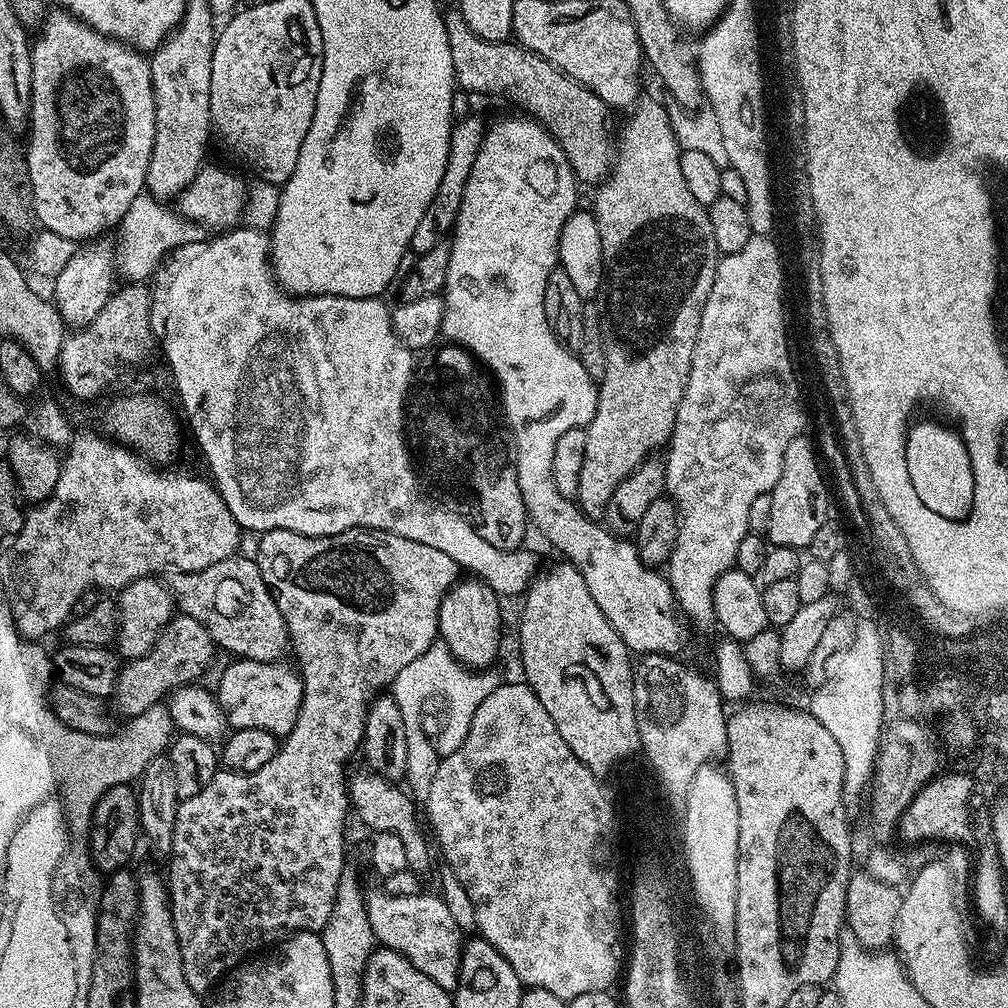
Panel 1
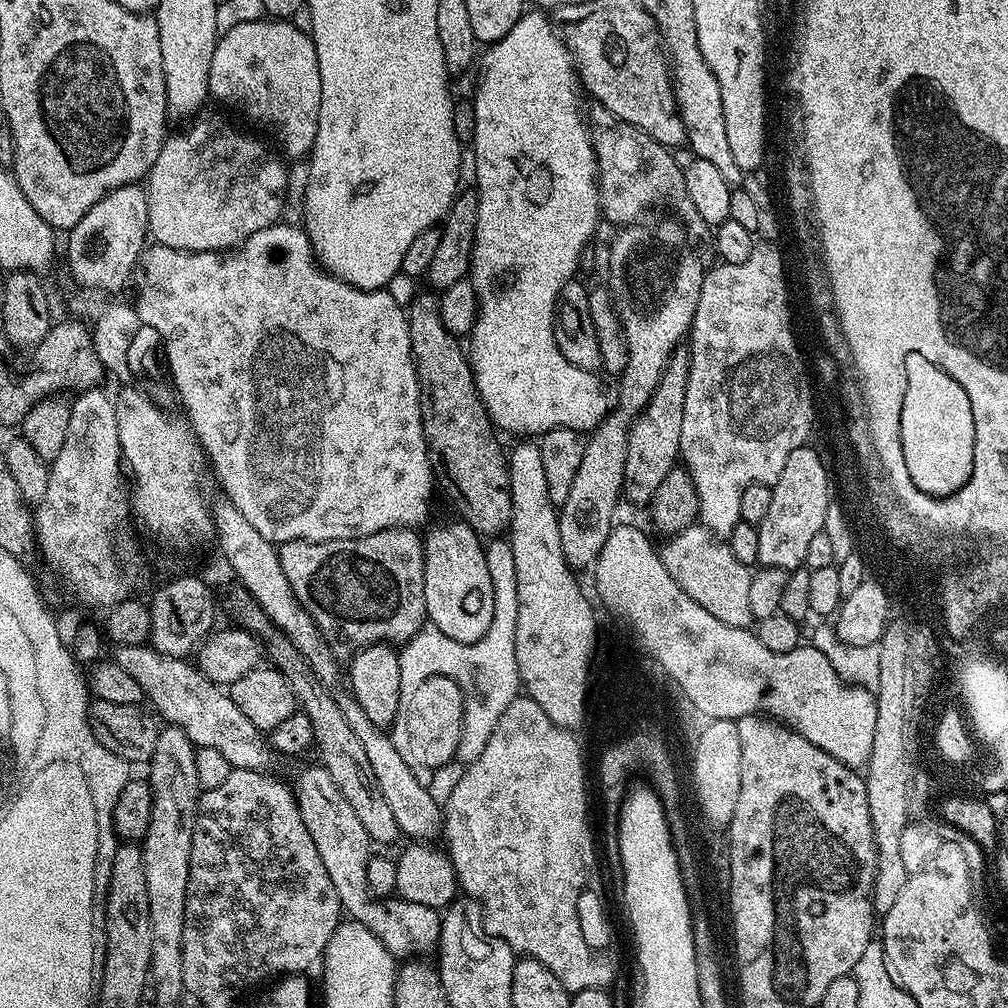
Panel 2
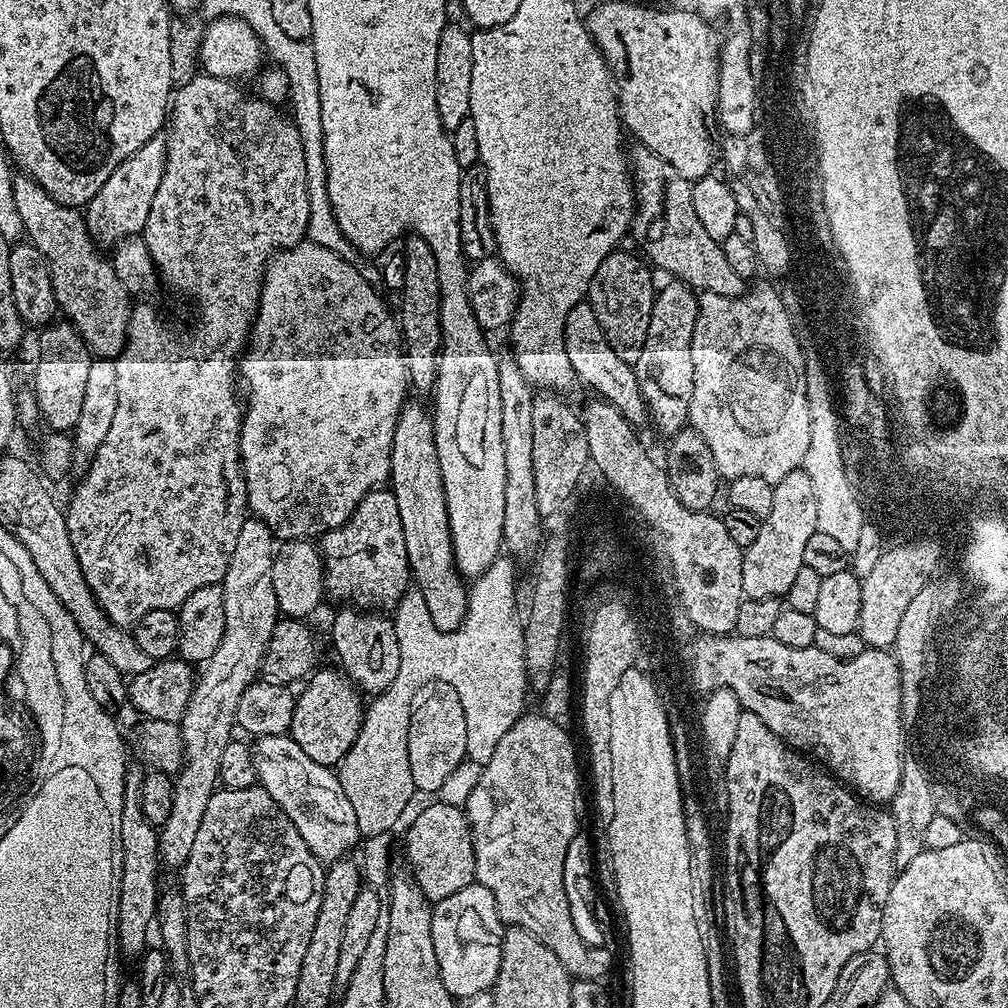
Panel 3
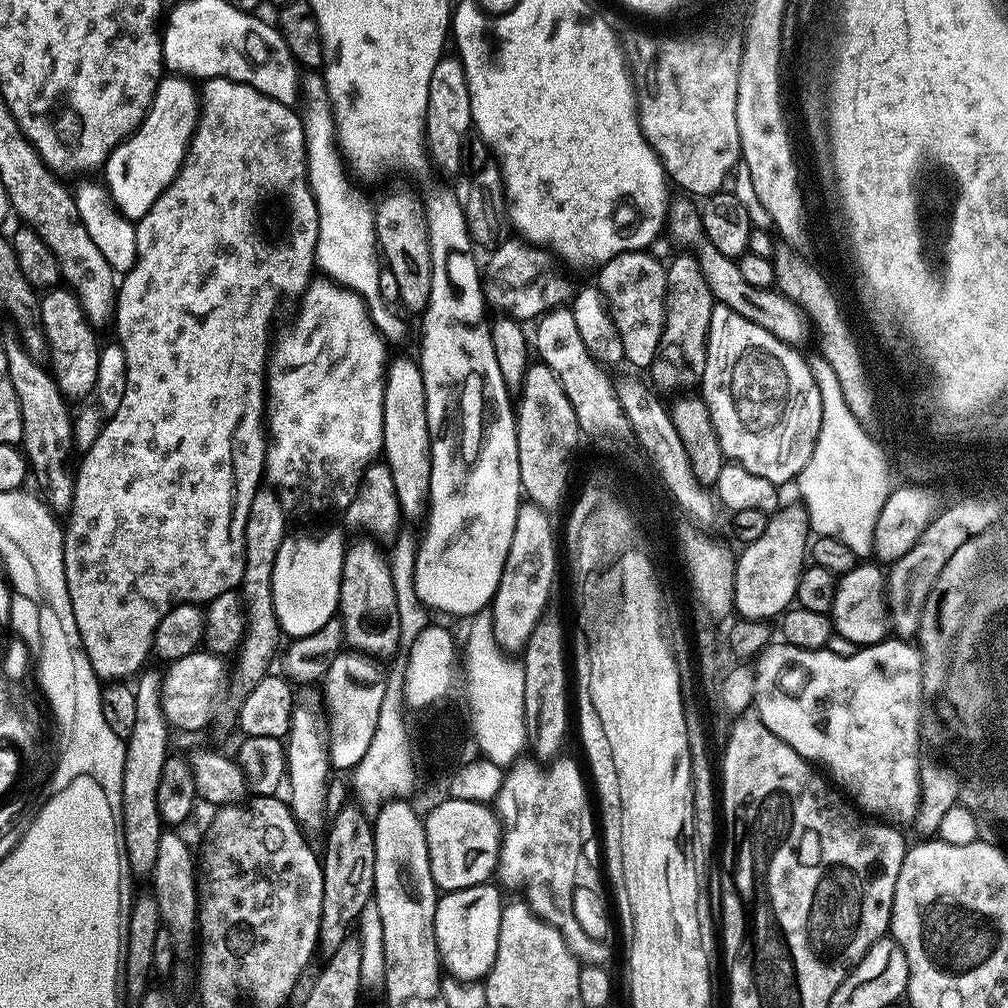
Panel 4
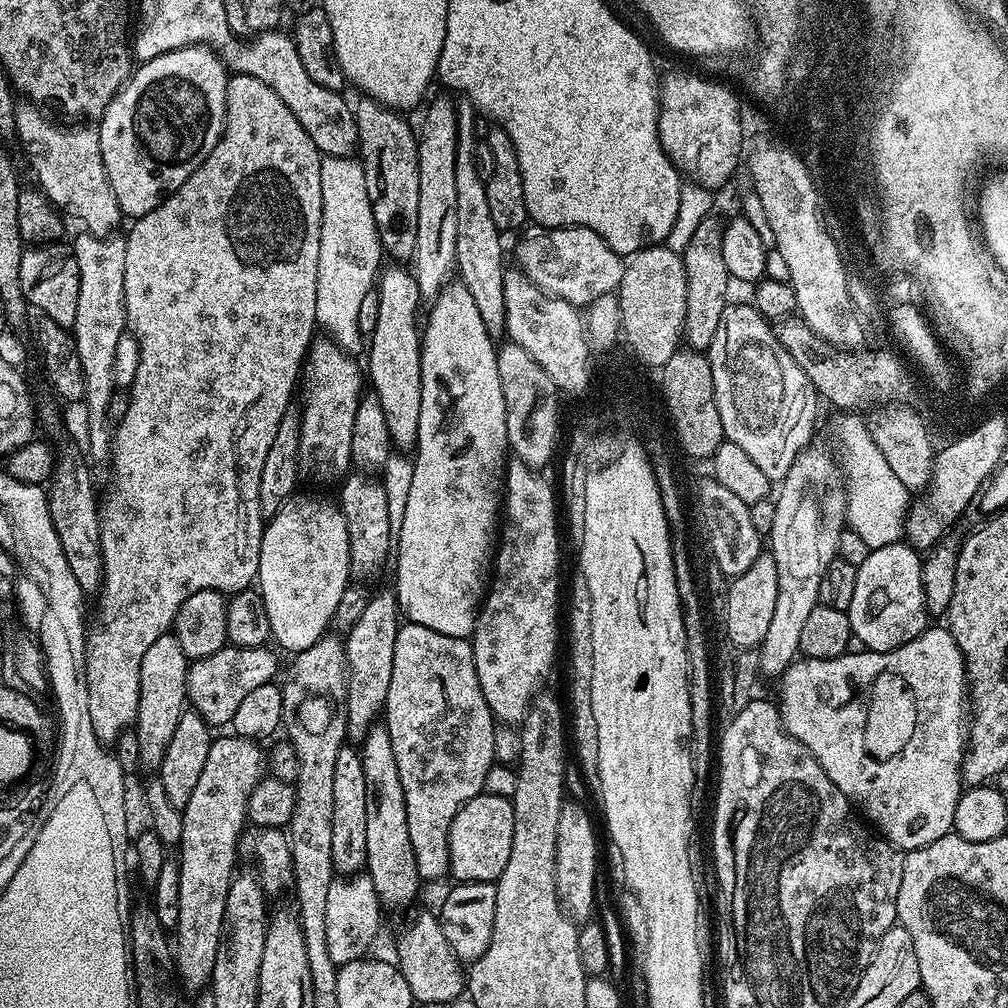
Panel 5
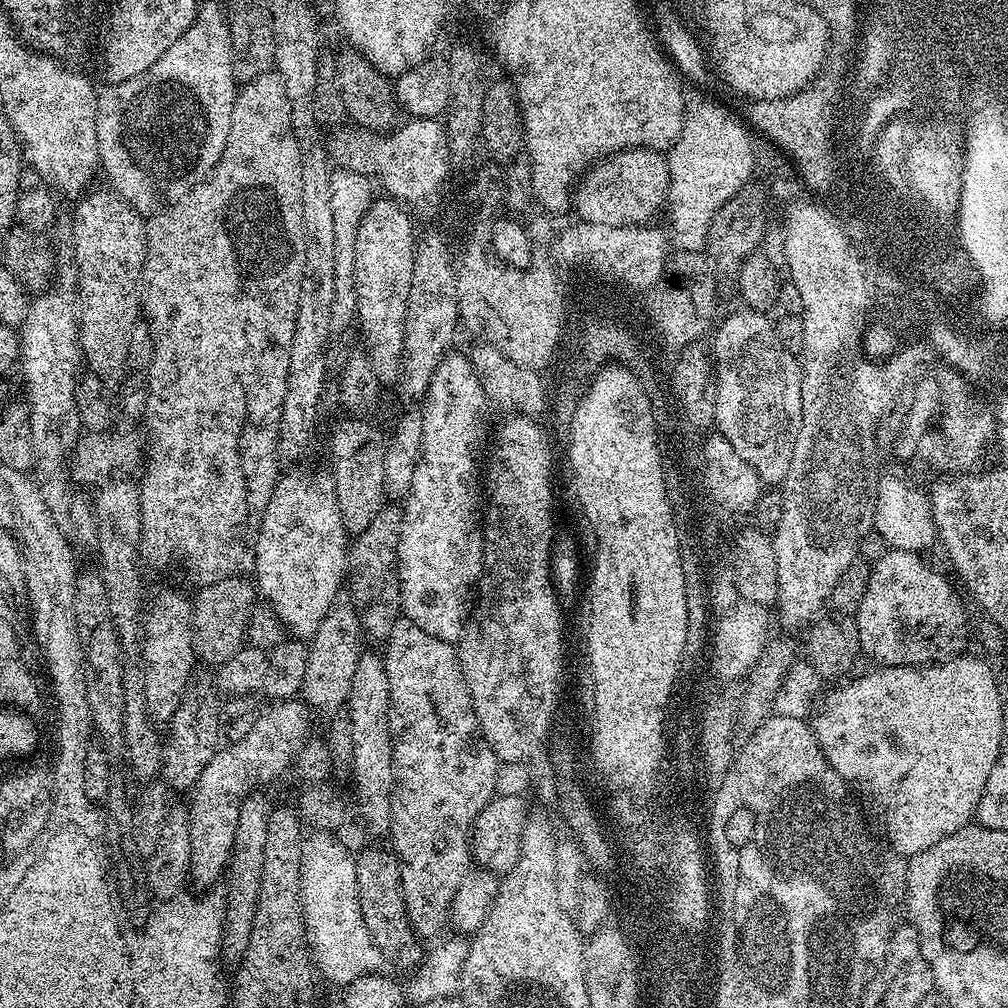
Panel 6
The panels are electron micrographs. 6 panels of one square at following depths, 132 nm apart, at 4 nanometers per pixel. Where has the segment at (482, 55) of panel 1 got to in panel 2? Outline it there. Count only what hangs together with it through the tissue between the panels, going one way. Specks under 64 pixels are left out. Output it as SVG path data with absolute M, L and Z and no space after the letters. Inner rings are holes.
M593 103L592 109L587 109L586 123L592 134L592 145L596 151L596 184L600 188L600 210L605 221L616 224L615 226L627 226L637 223L638 218L644 212L643 204L669 204L676 213L682 217L687 231L693 237L700 236L706 232L706 225L702 218L698 218L698 210L686 194L686 182L684 181L684 170L681 161L676 161L671 151L659 144L650 134L638 130L638 126L630 126L630 122L622 122L610 110L606 110L601 104Z

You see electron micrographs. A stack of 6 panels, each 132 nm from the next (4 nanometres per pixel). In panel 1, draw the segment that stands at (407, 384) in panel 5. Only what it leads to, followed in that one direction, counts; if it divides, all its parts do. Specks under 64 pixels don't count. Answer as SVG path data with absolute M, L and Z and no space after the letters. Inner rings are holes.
M475 578L457 580L442 598L438 636L460 664L473 670L488 670L495 665L492 663L500 652L500 604L496 591Z

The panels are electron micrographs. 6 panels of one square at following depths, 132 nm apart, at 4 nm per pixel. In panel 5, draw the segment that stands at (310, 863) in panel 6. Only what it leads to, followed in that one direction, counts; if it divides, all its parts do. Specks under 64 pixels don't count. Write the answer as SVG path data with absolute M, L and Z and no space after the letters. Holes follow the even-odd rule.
M367 874L333 879L326 902L326 942L330 958L334 958L337 966L361 959L367 953L364 951L375 942L380 932L380 911L382 905L376 897L374 882Z

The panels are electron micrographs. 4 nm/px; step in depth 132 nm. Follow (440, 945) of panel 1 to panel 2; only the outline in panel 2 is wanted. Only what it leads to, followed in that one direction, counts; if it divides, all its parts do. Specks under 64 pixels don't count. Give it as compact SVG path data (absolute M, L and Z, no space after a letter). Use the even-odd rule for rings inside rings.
M315 767L304 768L297 774L294 783L296 805L302 814L302 822L306 822L306 830L310 830L310 838L314 838L314 846L318 846L318 858L322 858L322 866L326 866L326 872L330 874L341 909L353 921L366 926L395 958L408 958L413 954L424 958L427 952L435 953L440 942L441 913L430 906L418 906L418 902L372 895L366 882L366 862L370 855L366 830L362 822L358 822L350 802L342 798L342 790L334 786L334 778L330 778L324 767Z

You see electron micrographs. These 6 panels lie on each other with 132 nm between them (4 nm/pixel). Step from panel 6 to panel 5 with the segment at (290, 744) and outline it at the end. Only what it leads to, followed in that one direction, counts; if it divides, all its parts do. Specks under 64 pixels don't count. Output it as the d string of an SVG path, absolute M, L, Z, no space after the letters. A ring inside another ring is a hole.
M227 734L221 738L213 739L210 746L210 754L206 754L206 766L202 766L202 774L198 778L197 784L194 786L194 794L190 794L190 802L186 802L186 806L182 809L182 838L178 845L178 863L180 865L180 873L178 874L178 922L174 929L174 972L177 977L184 979L184 984L188 988L200 988L209 983L212 979L212 971L214 970L214 958L218 954L218 946L220 945L220 935L224 929L224 915L226 914L226 894L230 894L230 886L232 885L232 877L237 871L236 868L236 847L241 847L242 837L245 835L244 824L248 820L248 799L252 793L252 789L259 786L260 781L266 775L266 752L260 748L261 745L254 740L245 740L243 736L235 734Z

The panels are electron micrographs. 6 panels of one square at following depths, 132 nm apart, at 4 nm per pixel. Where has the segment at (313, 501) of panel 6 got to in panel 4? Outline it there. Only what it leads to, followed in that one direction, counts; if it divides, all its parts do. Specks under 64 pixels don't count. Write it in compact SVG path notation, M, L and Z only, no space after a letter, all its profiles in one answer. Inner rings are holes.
M328 528L325 532L294 532L285 535L284 541L278 546L278 556L274 558L272 575L274 614L280 623L281 633L288 638L314 634L314 630L322 630L322 626L326 626L326 622L330 622L337 615L346 547L346 539L344 540L343 534L336 528Z

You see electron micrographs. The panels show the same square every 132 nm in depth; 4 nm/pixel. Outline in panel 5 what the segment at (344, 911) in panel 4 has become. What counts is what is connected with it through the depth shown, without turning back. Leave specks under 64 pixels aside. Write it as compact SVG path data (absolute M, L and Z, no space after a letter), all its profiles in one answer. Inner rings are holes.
M350 744L340 748L334 762L331 860L333 869L344 876L355 875L367 865L366 780L359 751Z

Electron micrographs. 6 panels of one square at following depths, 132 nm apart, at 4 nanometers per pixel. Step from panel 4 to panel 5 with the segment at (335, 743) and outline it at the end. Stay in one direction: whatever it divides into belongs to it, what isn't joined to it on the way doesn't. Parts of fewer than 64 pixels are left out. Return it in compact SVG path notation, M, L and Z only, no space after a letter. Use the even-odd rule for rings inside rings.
M391 591L380 592L371 597L363 612L362 618L354 622L354 626L346 634L344 653L348 659L348 734L352 742L363 741L364 735L372 727L374 721L383 713L384 703L390 690L390 674L394 674L394 638L398 638L398 630L402 623L402 613L397 605L396 597Z

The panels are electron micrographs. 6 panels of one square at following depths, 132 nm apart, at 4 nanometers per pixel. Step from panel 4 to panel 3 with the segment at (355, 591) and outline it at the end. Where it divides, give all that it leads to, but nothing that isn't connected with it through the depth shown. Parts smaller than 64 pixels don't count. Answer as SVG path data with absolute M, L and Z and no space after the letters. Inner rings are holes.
M344 606L341 609L341 612L332 620L332 648L336 651L337 658L340 659L341 665L339 664L339 667L361 693L367 694L369 692L369 697L375 698L390 687L394 678L398 678L398 666L402 662L402 650L398 646L395 623L389 617L388 620L384 617L387 615L376 610L357 610L352 606Z

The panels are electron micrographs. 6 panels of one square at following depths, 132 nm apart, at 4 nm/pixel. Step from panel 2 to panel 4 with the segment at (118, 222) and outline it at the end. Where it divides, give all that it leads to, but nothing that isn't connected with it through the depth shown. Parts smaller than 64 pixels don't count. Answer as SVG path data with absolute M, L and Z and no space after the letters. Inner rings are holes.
M179 74L165 75L157 85L152 104L140 124L104 161L103 183L117 210L126 219L135 222L143 218L146 210L150 210L150 206L154 206L156 199L166 190L166 186L174 182L188 147L192 145L192 135L196 133L196 124L200 121L201 105L201 93L191 79Z

